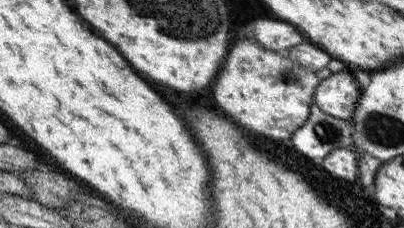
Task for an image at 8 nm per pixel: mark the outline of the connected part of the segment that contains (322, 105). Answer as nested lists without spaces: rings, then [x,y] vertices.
[[[333,72],[317,84],[312,100],[327,115],[350,120],[359,98],[361,84],[354,84],[352,76]]]

